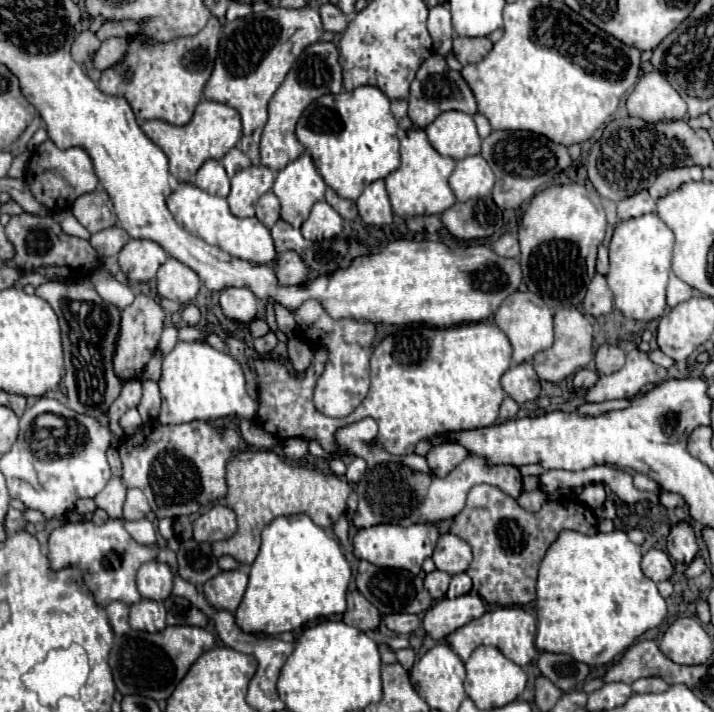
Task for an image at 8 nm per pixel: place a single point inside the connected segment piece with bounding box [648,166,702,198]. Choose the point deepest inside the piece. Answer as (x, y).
(668, 181)

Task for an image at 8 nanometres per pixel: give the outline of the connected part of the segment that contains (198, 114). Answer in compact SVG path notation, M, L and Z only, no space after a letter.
M202 100L196 106L194 116L186 126L172 126L164 120L148 120L140 128L168 156L170 174L180 182L190 182L194 178L194 174L198 172L198 168L206 160L210 160L210 158L220 160L230 148L236 146L236 142L242 136L240 114L234 108L226 106L226 104L210 102L210 100Z

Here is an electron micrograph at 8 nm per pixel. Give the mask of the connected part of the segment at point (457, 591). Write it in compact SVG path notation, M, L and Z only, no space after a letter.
M458 574L452 578L450 582L450 588L448 588L448 598L458 598L458 596L464 596L472 590L472 580L468 574Z

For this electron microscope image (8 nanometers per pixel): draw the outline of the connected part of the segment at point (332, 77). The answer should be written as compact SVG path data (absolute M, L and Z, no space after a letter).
M316 42L308 46L298 56L296 64L292 66L286 80L282 82L282 86L276 90L276 94L268 104L268 122L264 126L262 140L260 140L262 164L268 166L272 172L278 172L288 162L296 160L304 152L304 146L296 140L296 134L294 134L300 114L312 100L324 94L338 94L340 90L342 90L342 68L338 64L338 48L332 42Z

